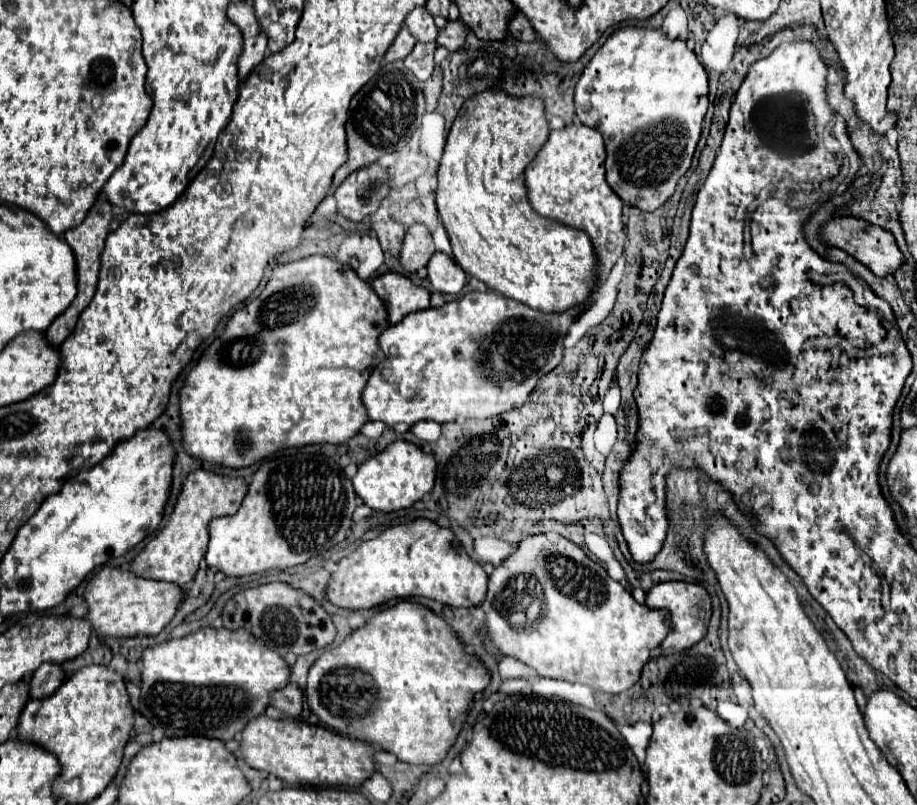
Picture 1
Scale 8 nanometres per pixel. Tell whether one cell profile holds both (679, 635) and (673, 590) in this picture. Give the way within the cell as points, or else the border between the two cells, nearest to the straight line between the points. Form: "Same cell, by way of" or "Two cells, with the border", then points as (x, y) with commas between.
Same cell, by way of (681, 636), (682, 609)

